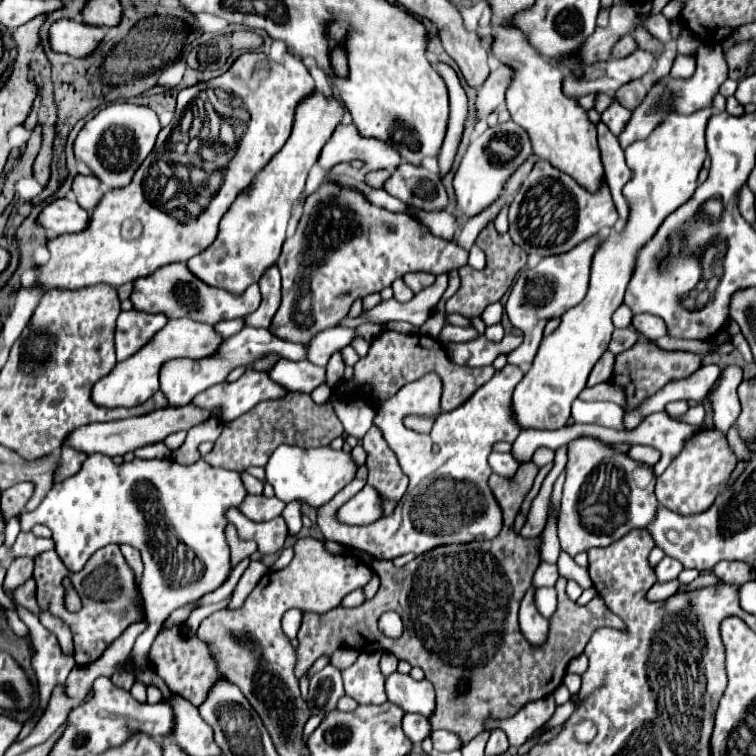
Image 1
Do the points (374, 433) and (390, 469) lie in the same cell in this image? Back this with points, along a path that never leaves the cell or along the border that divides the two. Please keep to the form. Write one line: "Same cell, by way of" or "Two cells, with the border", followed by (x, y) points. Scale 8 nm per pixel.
Same cell, by way of (378, 450)

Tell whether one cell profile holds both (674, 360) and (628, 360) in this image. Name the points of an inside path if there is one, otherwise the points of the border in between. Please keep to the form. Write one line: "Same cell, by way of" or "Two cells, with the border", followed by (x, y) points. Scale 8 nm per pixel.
Same cell, by way of (651, 360)

